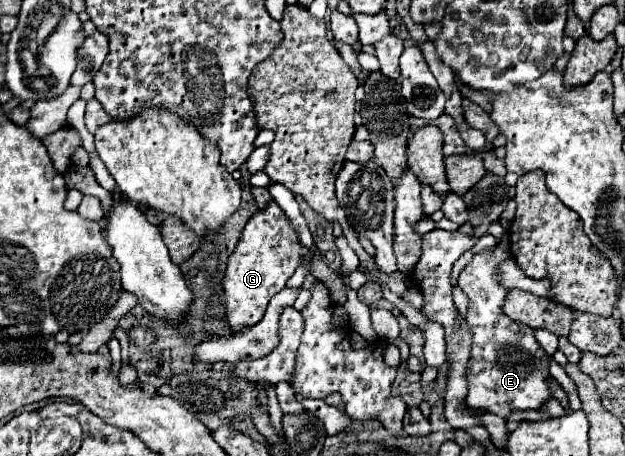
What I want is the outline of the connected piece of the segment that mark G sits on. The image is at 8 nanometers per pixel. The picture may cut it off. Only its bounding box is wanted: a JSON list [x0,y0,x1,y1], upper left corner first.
[222,201,304,331]

